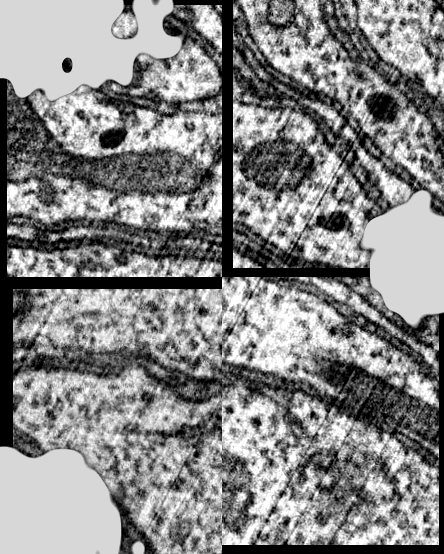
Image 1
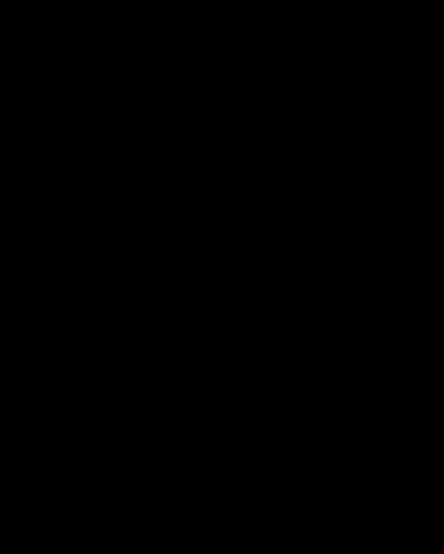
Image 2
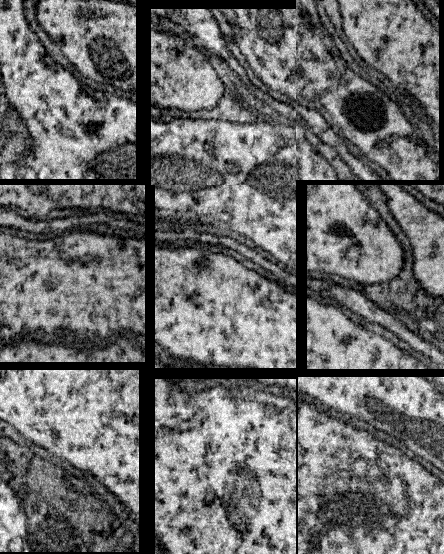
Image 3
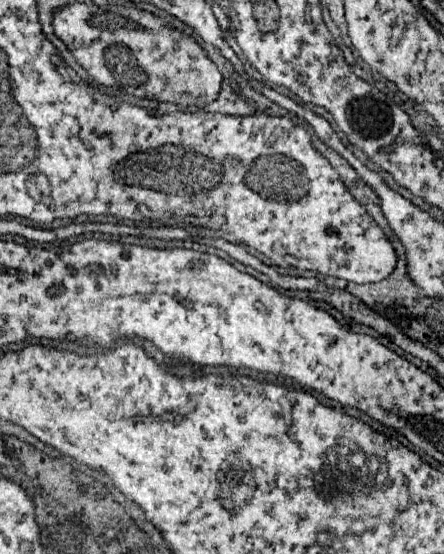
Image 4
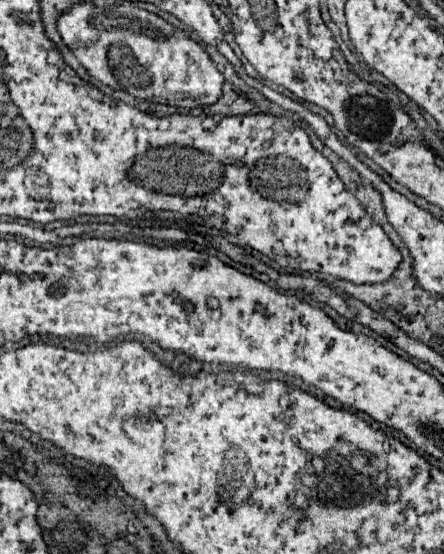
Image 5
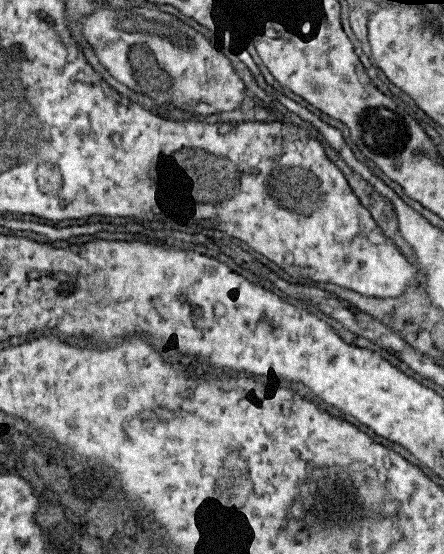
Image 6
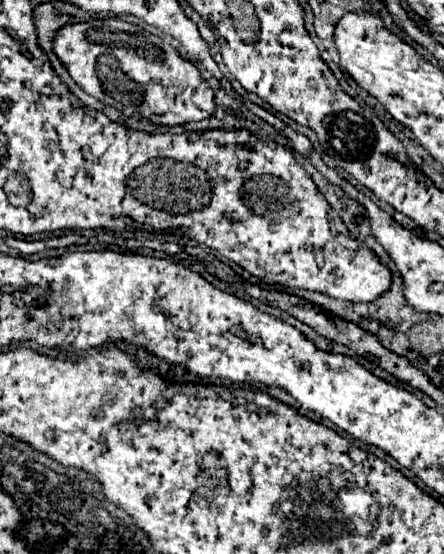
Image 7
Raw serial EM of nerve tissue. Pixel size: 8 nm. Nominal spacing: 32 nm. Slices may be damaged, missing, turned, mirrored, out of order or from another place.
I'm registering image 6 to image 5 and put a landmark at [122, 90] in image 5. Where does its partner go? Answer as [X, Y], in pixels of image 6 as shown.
[140, 92]

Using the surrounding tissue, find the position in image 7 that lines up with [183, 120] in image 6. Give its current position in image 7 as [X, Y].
[151, 130]

